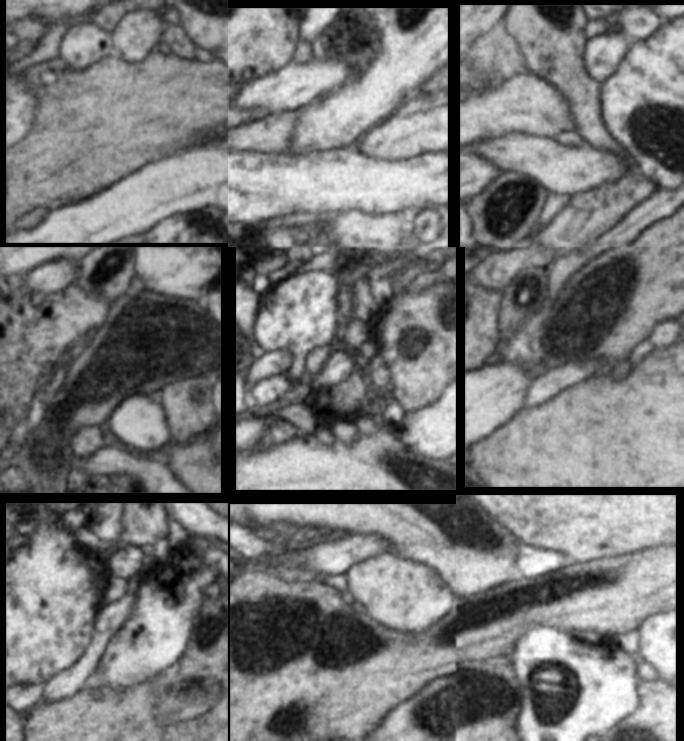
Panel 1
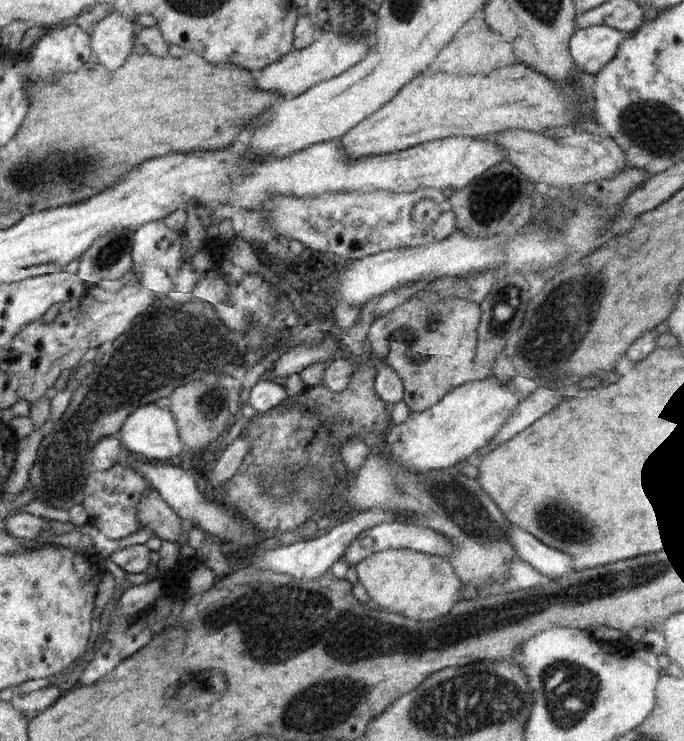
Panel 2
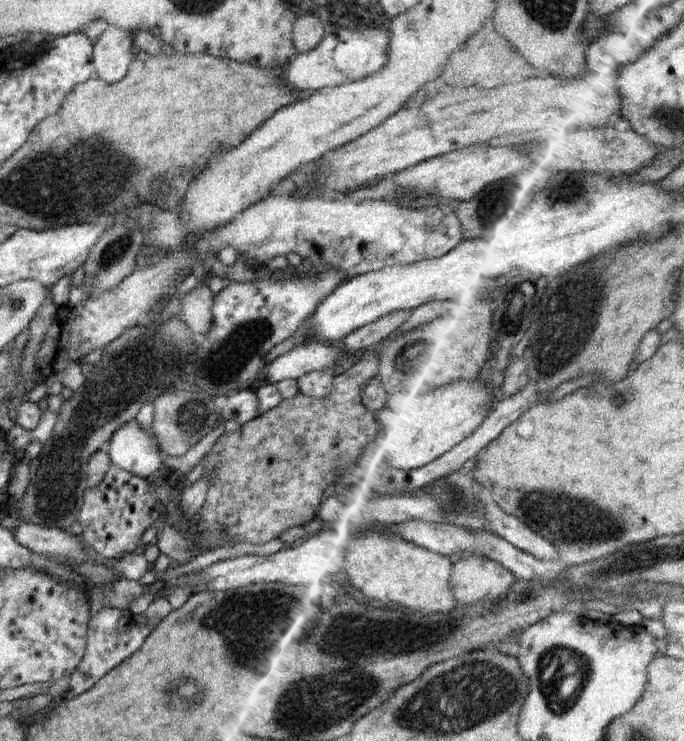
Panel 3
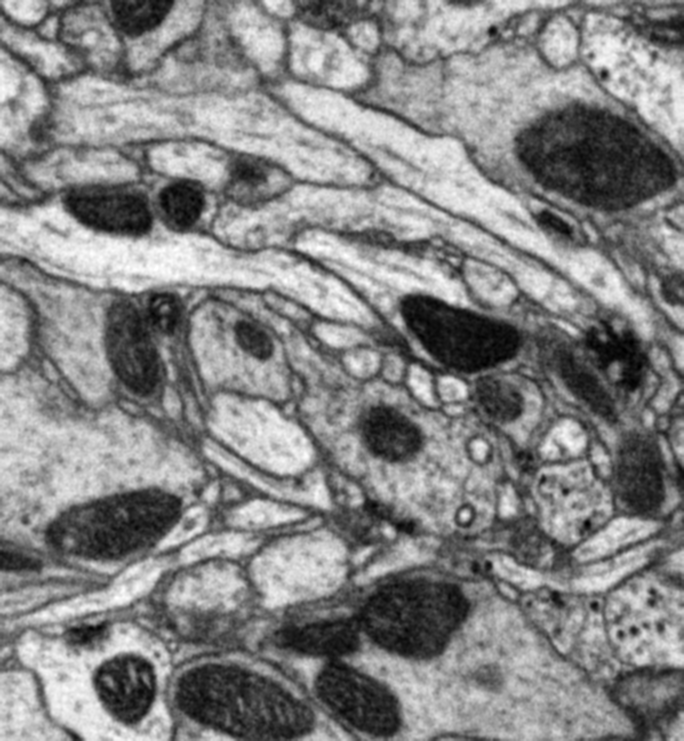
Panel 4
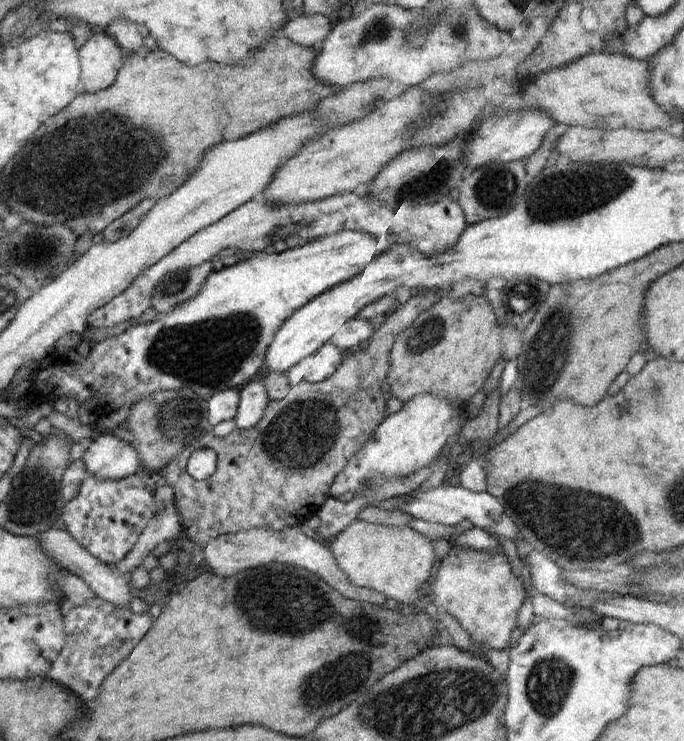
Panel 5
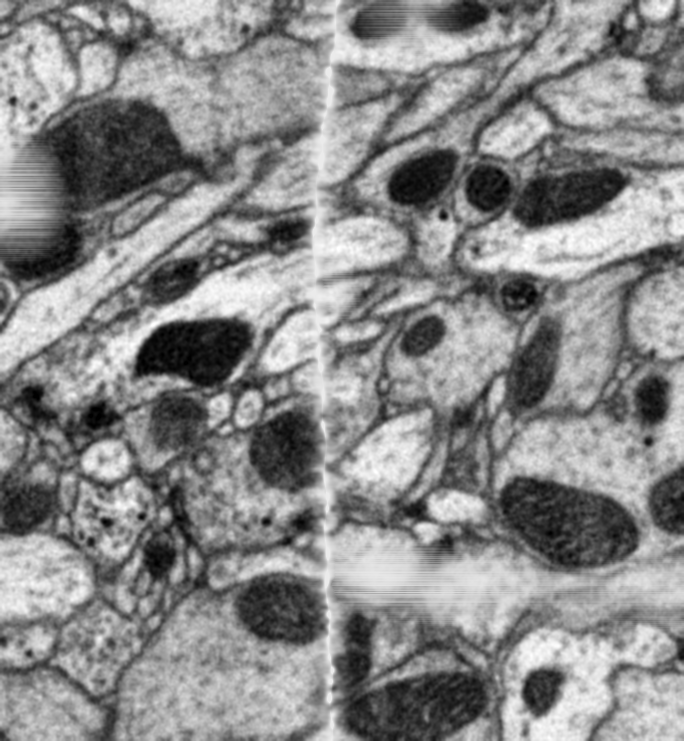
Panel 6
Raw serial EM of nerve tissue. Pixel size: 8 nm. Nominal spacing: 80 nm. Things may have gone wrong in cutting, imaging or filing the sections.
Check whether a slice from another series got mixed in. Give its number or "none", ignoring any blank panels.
none

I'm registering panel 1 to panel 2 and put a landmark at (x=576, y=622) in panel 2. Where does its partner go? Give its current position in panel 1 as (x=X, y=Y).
(x=557, y=620)

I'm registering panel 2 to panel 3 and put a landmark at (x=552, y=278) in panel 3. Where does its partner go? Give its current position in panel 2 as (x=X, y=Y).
(x=538, y=286)

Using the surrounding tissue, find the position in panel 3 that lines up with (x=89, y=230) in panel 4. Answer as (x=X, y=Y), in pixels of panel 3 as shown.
(x=605, y=204)

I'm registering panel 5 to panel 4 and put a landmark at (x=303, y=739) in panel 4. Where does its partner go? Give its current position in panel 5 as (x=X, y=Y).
(x=382, y=732)

